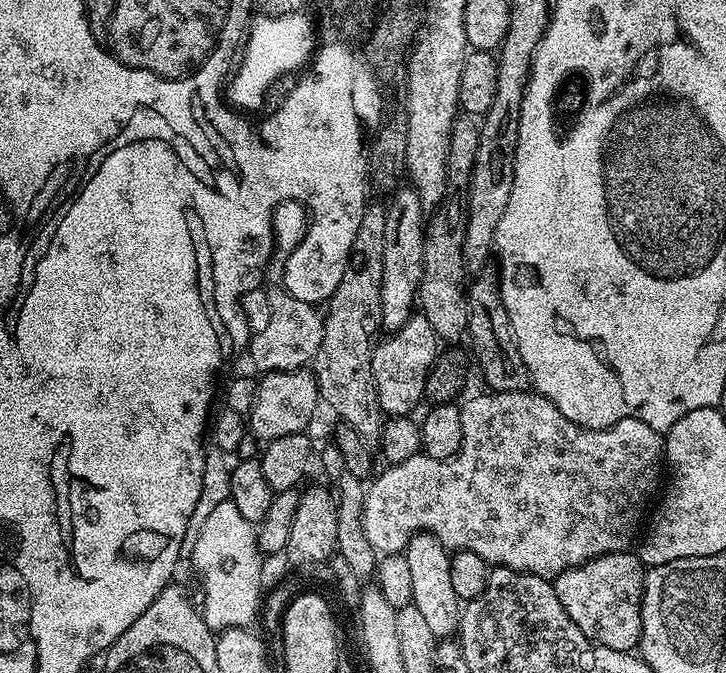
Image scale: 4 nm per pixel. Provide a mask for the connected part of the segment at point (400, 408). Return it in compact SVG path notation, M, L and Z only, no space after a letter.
M413 314L400 329L387 333L377 343L372 350L372 373L380 410L385 417L408 416L419 404L422 404L426 374L437 355L436 335L423 314Z

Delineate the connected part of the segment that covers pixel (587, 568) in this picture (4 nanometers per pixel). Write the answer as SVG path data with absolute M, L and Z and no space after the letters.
M635 551L611 552L595 556L577 568L555 577L554 587L562 610L596 644L610 646L610 650L632 652L640 643L642 614L640 603L644 597L645 567Z

